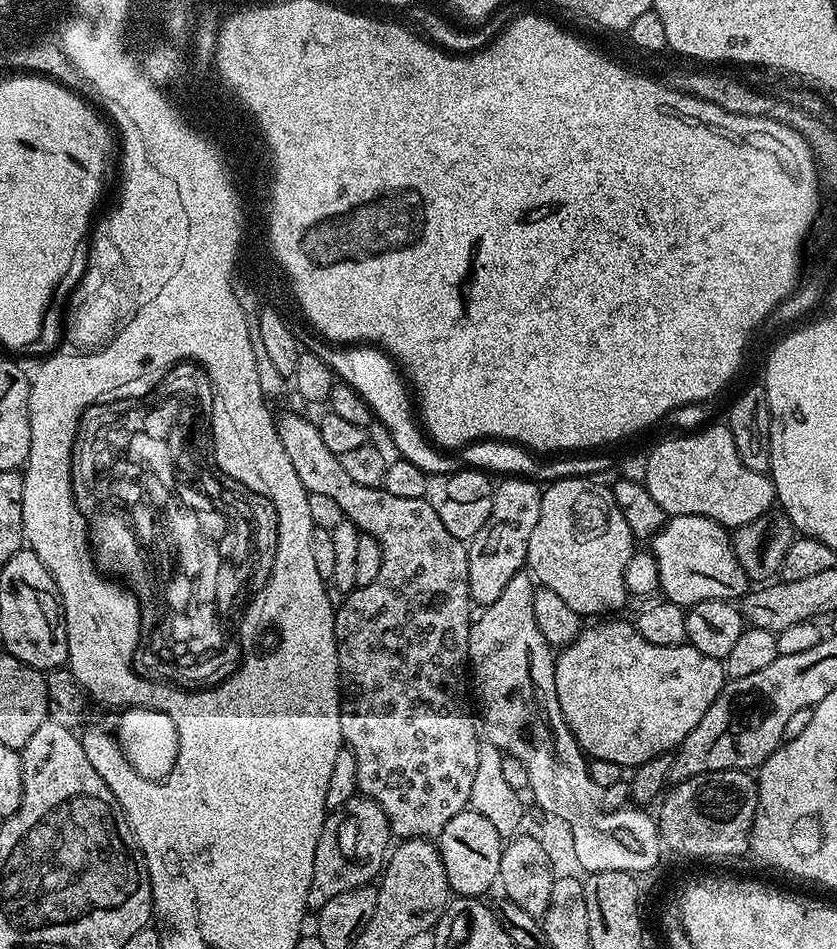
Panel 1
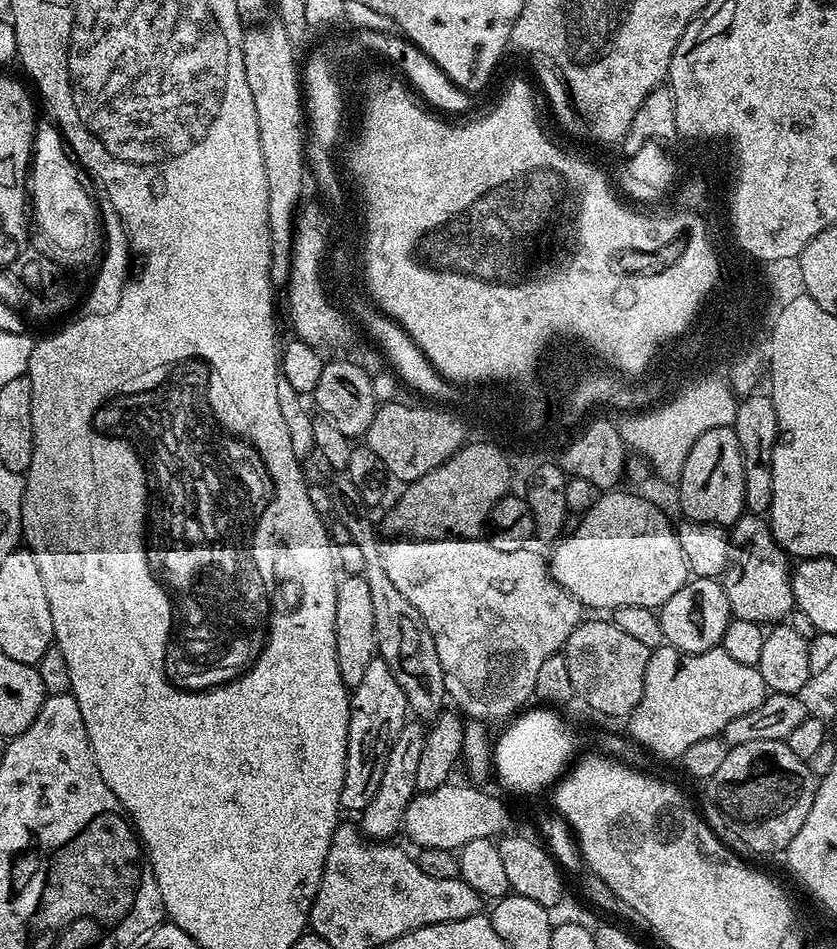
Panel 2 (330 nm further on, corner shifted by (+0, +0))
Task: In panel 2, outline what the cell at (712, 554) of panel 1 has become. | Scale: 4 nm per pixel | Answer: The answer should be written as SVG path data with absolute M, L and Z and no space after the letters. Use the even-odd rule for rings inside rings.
M608 490L603 494L597 495L595 502L592 503L592 507L579 517L580 525L578 525L572 533L569 531L567 535L555 545L557 548L553 550L552 556L550 555L550 571L554 579L558 582L558 586L565 588L585 609L608 608L607 610L615 610L622 606L646 606L647 608L659 610L668 599L674 594L678 594L681 586L690 579L686 554L682 554L682 545L678 542L678 534L676 533L673 521L670 522L664 517L664 512L658 505L651 504L644 496L635 496L632 492L620 491L621 490Z

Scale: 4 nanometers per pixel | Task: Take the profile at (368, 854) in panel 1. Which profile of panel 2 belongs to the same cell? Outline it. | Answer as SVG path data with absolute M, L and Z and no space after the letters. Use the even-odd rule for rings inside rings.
M406 722L394 738L392 748L388 751L388 761L382 770L382 783L378 785L378 794L374 794L374 799L370 801L370 806L359 817L358 824L365 837L373 842L384 842L397 831L401 831L404 815L407 807L417 794L416 783L418 782L418 761L422 755L424 745L424 734L426 728L420 722Z

